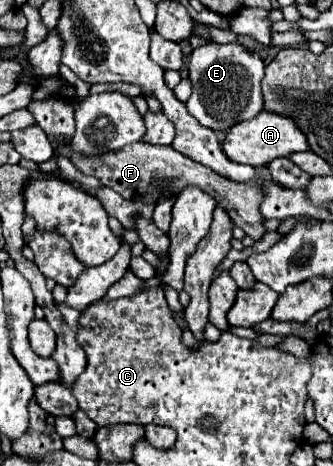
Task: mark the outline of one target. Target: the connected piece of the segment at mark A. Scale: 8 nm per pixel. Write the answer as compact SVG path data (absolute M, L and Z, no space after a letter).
M265 109L251 121L243 121L239 125L235 125L223 143L223 149L227 153L227 157L235 163L243 163L243 165L269 165L273 159L277 157L289 157L291 153L299 153L299 151L307 151L307 139L301 133L301 129L295 125L293 119L277 115L277 113L267 113Z

